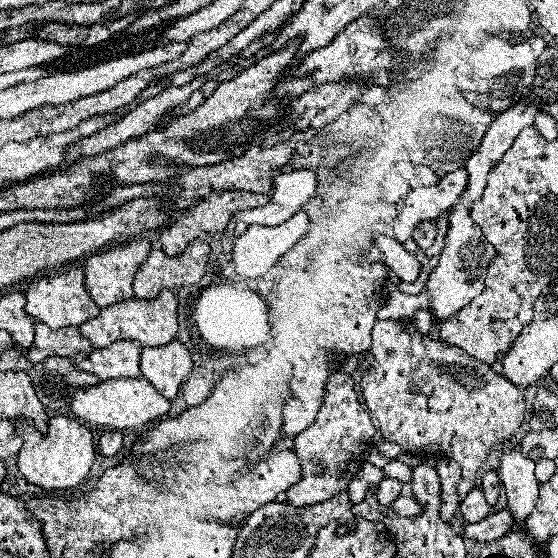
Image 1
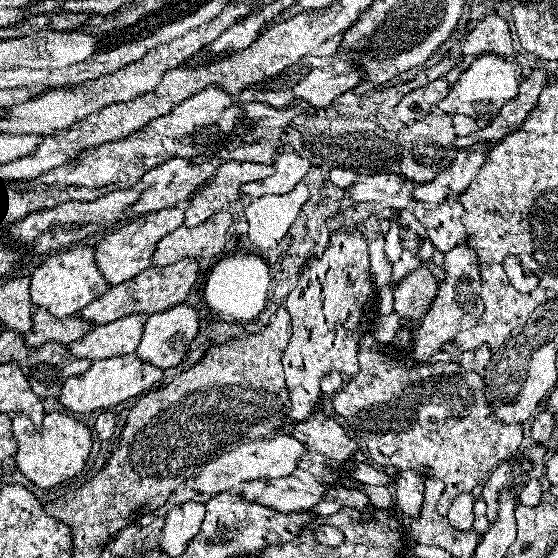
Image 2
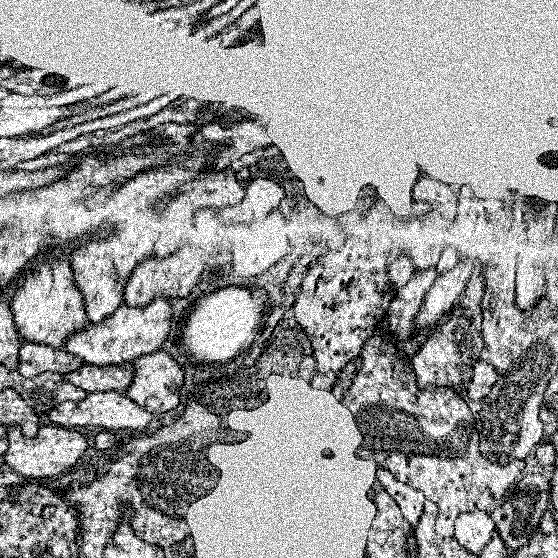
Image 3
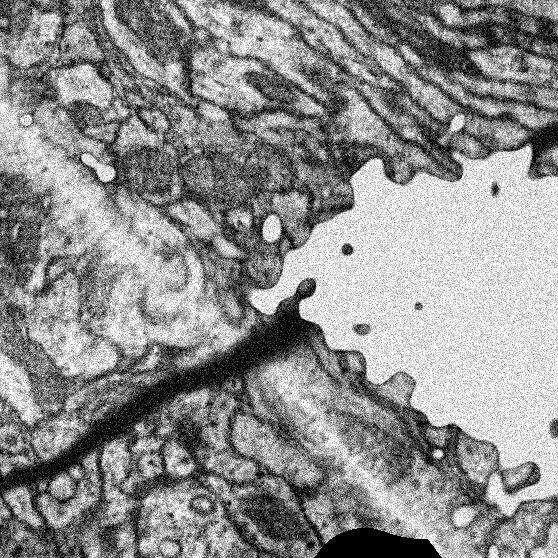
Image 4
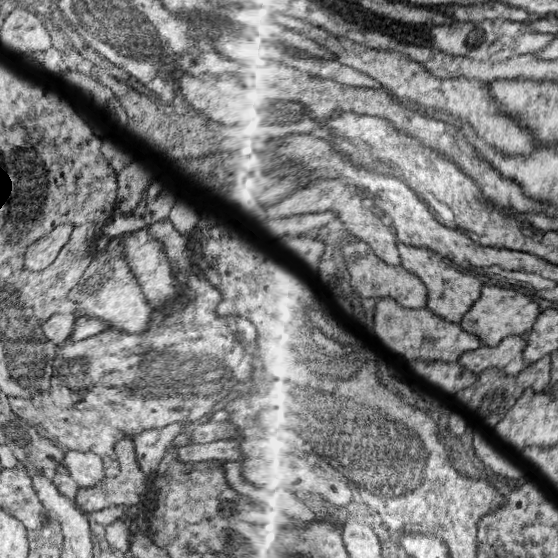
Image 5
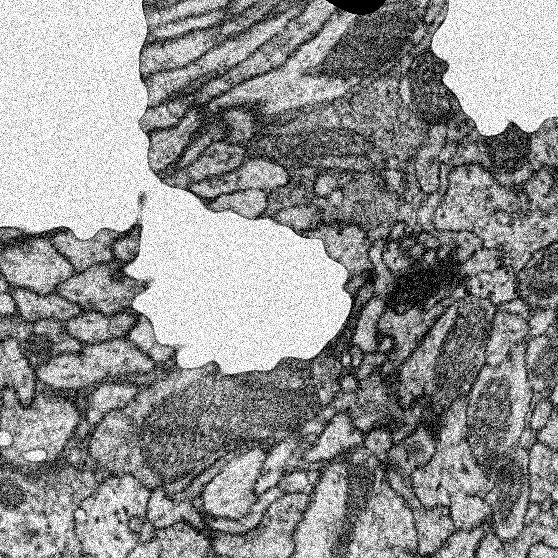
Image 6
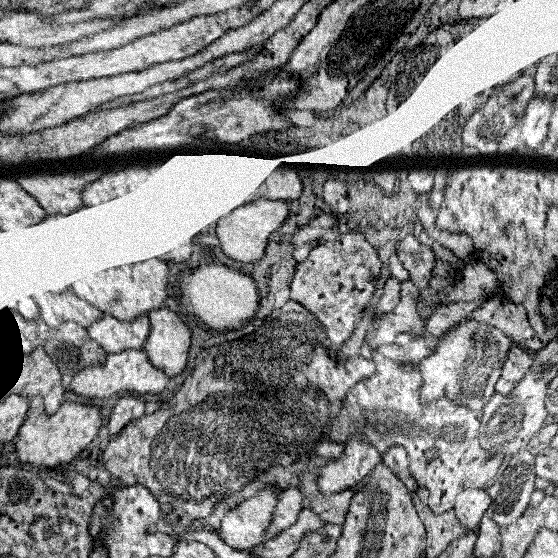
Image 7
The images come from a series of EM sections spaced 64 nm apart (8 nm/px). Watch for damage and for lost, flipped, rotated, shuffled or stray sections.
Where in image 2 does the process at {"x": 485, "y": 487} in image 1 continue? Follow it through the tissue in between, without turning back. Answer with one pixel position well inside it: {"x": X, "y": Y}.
{"x": 481, "y": 523}

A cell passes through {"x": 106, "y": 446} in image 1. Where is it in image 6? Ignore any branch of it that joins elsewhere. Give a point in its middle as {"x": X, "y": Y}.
{"x": 106, "y": 397}

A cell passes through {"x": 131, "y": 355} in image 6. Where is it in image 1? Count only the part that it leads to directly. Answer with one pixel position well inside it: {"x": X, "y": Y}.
{"x": 127, "y": 404}

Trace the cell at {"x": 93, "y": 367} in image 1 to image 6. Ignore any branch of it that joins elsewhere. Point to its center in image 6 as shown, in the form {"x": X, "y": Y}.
{"x": 92, "y": 327}

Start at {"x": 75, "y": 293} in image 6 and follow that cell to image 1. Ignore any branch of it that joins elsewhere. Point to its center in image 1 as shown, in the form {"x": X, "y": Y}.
{"x": 153, "y": 322}

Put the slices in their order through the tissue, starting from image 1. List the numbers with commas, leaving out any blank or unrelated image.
1, 4, 2, 5, 3, 7, 6

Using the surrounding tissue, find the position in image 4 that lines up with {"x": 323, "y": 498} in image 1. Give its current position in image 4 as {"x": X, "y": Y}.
{"x": 214, "y": 468}

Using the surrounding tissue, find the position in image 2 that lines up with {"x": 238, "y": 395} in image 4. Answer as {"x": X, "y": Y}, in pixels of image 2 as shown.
{"x": 283, "y": 426}

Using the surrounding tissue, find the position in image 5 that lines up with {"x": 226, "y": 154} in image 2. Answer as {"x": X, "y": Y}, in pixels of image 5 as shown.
{"x": 339, "y": 178}

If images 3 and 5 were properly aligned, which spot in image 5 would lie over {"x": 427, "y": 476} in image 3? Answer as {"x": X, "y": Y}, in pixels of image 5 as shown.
{"x": 132, "y": 419}

